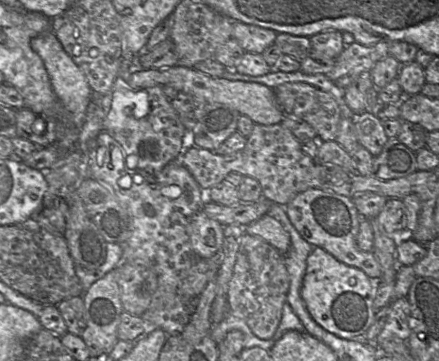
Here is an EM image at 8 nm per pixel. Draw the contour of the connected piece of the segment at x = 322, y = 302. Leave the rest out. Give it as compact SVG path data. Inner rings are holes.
M314 247L307 257L300 294L312 319L325 331L342 339L363 339L362 335L369 328L376 314L373 307L376 281L370 279L360 269L338 261L320 247Z

